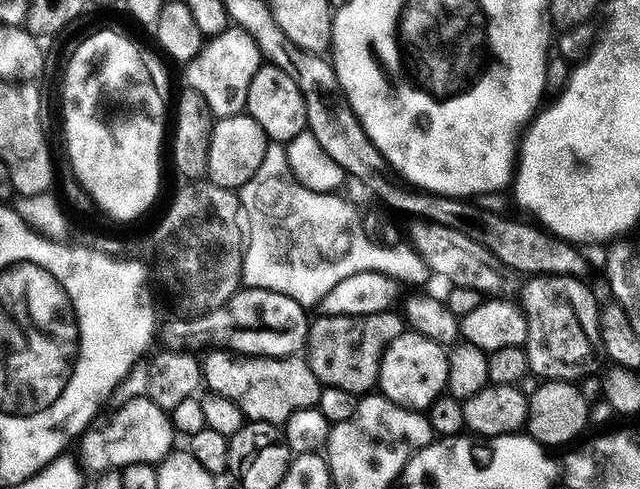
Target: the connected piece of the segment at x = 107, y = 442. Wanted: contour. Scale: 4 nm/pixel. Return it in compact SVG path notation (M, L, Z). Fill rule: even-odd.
M148 397L130 399L128 403L115 407L108 422L93 424L80 435L78 462L85 471L120 470L130 464L162 461L174 449L174 431L169 411L158 408Z

